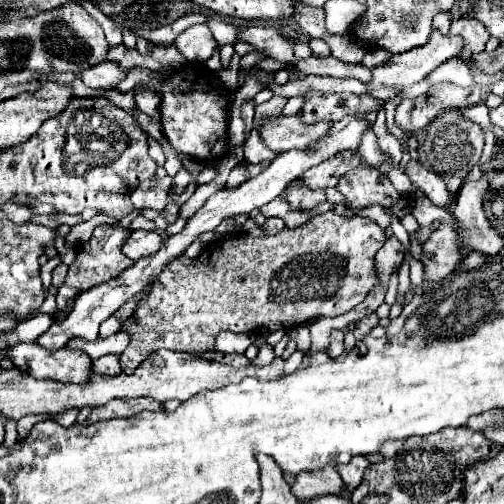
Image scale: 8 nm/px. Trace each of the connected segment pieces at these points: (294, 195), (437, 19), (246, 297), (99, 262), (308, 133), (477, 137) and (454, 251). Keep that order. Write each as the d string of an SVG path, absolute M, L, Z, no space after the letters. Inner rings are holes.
M296 179L286 189L286 201L288 201L288 205L290 205L292 211L312 211L320 203L326 201L326 191L324 189L312 191L312 189L304 187L300 179Z
M441 12L434 17L432 27L438 29L443 35L448 35L451 23L449 12Z
M332 211L324 215L314 215L302 227L286 227L286 231L280 231L272 237L252 237L248 233L238 233L214 239L204 245L200 257L188 259L186 255L182 255L176 261L168 263L158 275L152 293L138 305L134 315L122 323L122 327L128 329L132 337L120 357L122 371L126 375L134 373L144 359L148 359L162 347L198 357L200 353L214 349L214 339L220 331L288 331L294 325L304 325L314 317L336 317L348 313L364 301L374 285L378 285L374 257L384 241L384 229L380 229L376 221L358 215L354 215L352 219L340 217Z
M98 225L92 233L92 237L80 245L76 245L76 259L68 269L66 281L62 283L62 287L58 289L56 295L56 303L58 303L58 311L54 317L58 317L60 313L68 313L72 311L74 299L78 293L92 289L96 285L100 285L102 281L108 281L112 277L118 277L124 269L126 269L126 255L122 253L122 245L128 239L130 231L126 227L114 227L114 225Z
M282 115L266 119L260 127L260 137L264 145L276 153L290 149L308 149L332 127L332 123L328 121L320 121L316 125L304 125L298 119L300 119L298 115L290 117Z
M458 109L444 111L432 123L428 123L424 129L420 129L416 133L416 137L420 143L418 153L420 153L422 161L428 165L430 171L434 171L436 175L442 175L442 177L464 179L472 171L472 167L478 163L482 149L484 149L484 131L480 129L480 125L464 119Z
M440 225L422 245L420 261L424 265L424 281L440 281L460 267L462 249L458 245L456 229Z

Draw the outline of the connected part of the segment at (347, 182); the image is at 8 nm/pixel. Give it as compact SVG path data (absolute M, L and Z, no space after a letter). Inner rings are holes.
M362 167L360 171L348 173L340 179L336 189L348 199L348 209L362 209L370 203L390 207L400 195L386 175L378 173L372 167Z

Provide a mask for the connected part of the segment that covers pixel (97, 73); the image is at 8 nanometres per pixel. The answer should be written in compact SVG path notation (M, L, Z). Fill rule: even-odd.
M104 61L100 65L94 65L94 69L86 69L84 73L78 73L78 77L84 81L86 87L92 87L92 89L102 87L102 89L106 89L106 87L114 87L120 81L124 81L126 71L122 71L116 63Z

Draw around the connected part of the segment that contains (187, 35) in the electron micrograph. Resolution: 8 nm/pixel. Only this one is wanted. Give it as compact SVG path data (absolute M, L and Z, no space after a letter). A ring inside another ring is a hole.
M194 25L186 29L184 33L178 35L174 45L188 61L196 61L196 63L208 61L218 47L208 25Z

